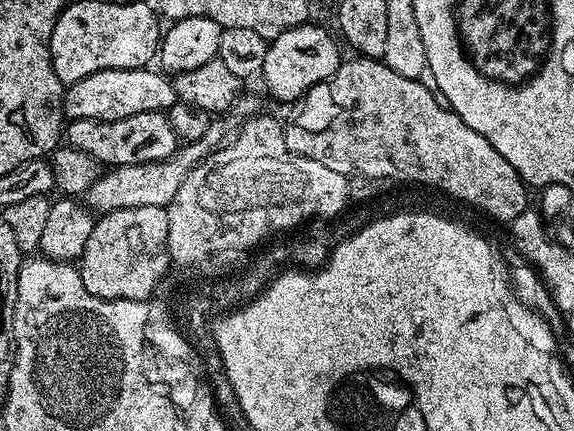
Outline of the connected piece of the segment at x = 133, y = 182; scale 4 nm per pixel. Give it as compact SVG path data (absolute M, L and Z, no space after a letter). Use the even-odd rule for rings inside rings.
M211 122L204 138L185 141L181 146L174 149L170 157L160 161L111 167L99 174L92 182L92 186L88 186L84 203L95 214L124 210L132 206L160 206L167 209L172 198L176 198L180 186L184 184L184 178L188 178L188 174L192 174L192 170L201 160L208 159L217 148L222 147L227 139L227 136L225 136L225 126L218 124L218 122Z

